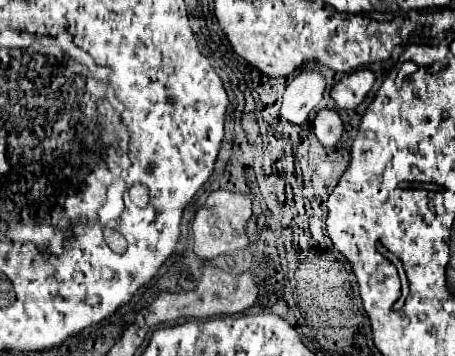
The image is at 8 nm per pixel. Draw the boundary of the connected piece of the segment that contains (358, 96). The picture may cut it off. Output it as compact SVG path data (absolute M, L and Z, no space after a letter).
M367 68L355 70L345 78L341 78L339 82L335 82L335 86L331 88L331 98L339 108L355 108L365 100L373 82L375 74L371 70Z

